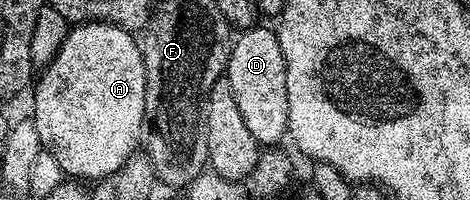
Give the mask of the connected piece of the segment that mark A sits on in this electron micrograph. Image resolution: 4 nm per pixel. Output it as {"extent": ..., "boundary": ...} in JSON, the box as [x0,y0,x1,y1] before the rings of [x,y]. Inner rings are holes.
{"extent":[32,22,146,180],"boundary":[[[83,22],[75,25],[73,28],[67,29],[64,44],[60,44],[60,48],[56,52],[54,59],[44,67],[42,74],[37,75],[34,90],[34,111],[32,117],[36,124],[36,132],[40,132],[40,140],[42,141],[42,149],[45,153],[51,154],[56,160],[56,164],[60,164],[63,175],[73,176],[78,180],[97,180],[99,178],[107,178],[112,172],[116,172],[122,167],[126,161],[139,149],[140,143],[144,138],[144,123],[146,113],[144,112],[144,96],[146,95],[146,69],[144,68],[144,60],[142,59],[142,47],[139,39],[135,37],[131,31],[114,26],[110,22]]]}

